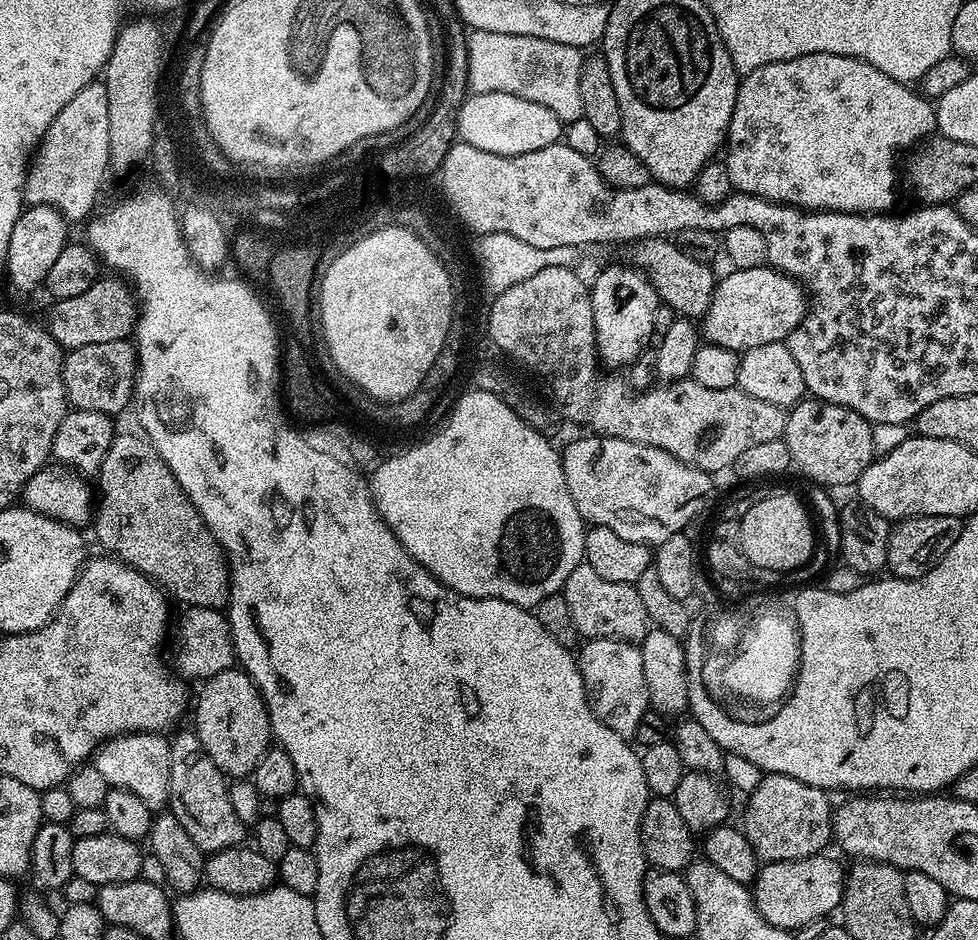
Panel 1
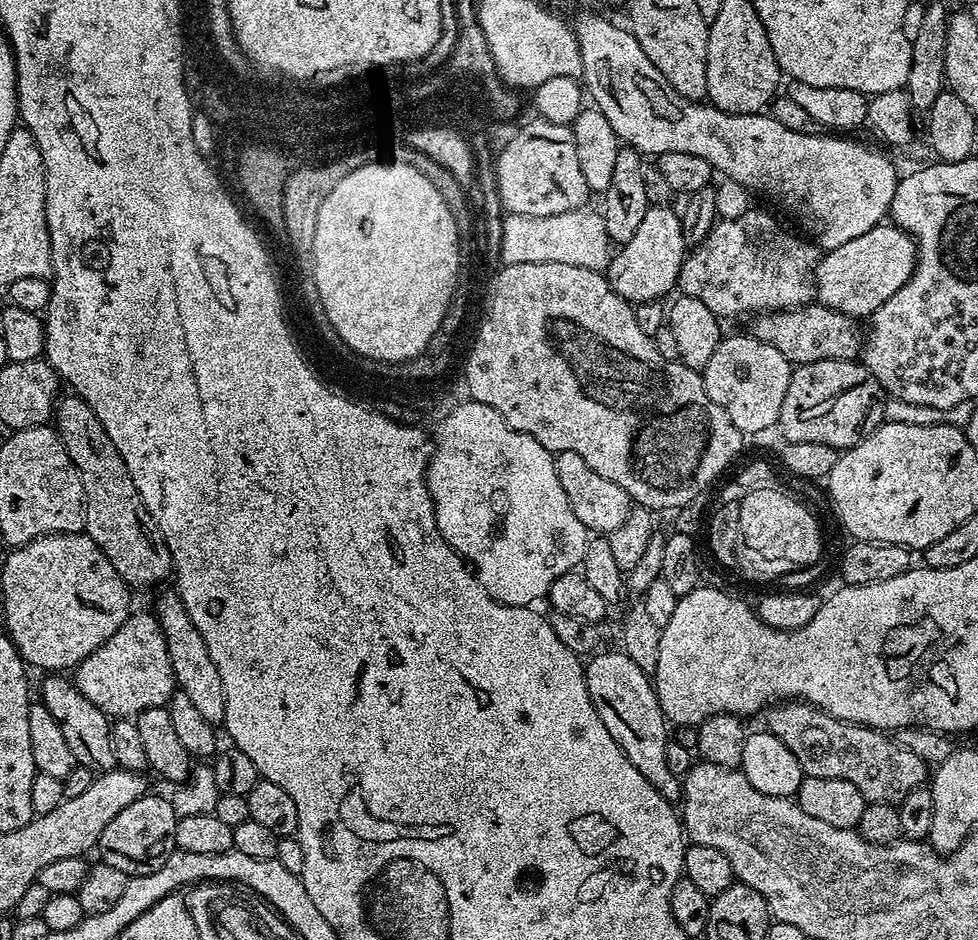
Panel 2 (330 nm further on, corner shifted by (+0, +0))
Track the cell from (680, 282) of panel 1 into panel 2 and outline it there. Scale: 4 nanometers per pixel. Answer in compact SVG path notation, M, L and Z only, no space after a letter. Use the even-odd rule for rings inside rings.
M819 302L769 312L757 320L760 321L754 328L754 335L774 346L774 350L778 350L778 354L785 356L794 366L823 360L856 360L862 348L862 332L856 329L857 321Z

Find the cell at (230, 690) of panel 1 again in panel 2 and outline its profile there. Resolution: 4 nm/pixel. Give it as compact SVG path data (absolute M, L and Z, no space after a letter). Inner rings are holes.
M175 590L162 593L156 600L154 615L166 638L170 666L176 673L177 689L184 691L186 698L190 698L190 703L202 713L202 718L206 718L206 722L210 722L213 726L223 725L226 698L222 686L222 674L218 674L218 666L214 658L210 658L210 650L206 650L206 642L202 642L198 626L194 626L186 606L180 601L180 593Z

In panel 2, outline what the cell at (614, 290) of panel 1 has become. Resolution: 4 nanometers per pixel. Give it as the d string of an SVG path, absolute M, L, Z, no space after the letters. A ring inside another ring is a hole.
M649 206L646 218L642 218L638 230L634 230L634 238L622 245L606 269L612 289L633 305L644 304L647 300L660 300L671 288L677 287L686 245L680 217L675 211L672 213L672 210L668 206Z

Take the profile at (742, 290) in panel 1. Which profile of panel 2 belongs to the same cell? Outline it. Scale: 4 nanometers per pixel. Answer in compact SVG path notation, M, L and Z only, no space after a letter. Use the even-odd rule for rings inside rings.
M881 222L866 230L866 234L846 242L846 246L827 249L823 255L820 265L814 268L814 292L819 303L853 318L868 318L878 310L878 306L882 306L882 302L886 302L886 298L898 294L898 290L902 290L904 283L912 277L916 268L916 241L895 224Z

